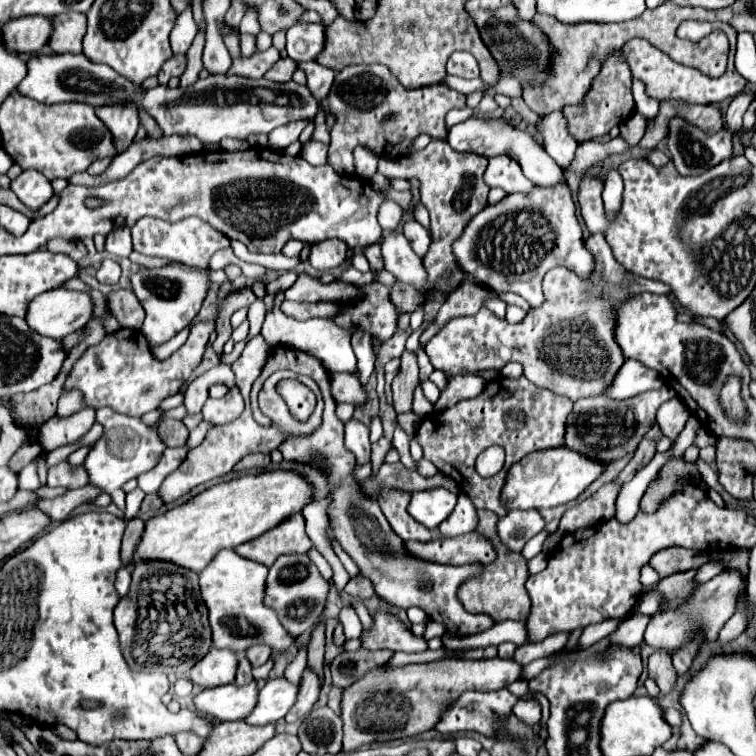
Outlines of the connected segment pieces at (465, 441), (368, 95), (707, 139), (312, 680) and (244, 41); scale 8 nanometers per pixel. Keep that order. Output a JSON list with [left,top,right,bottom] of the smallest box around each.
[[415,376,573,516],[323,64,465,174],[669,92,753,176],[285,666,323,724],[240,34,256,56]]

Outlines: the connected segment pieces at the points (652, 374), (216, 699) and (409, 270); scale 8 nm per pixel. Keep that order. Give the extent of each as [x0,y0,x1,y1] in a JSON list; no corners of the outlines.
[[607,360,665,400],[193,682,257,720],[381,232,429,292]]

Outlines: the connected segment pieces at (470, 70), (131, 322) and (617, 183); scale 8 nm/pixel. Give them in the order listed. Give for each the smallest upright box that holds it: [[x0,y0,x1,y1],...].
[[447,52,479,78],[107,288,145,330],[601,170,623,218]]

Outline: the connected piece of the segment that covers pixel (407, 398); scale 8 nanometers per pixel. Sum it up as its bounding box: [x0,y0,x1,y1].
[391,352,419,412]

